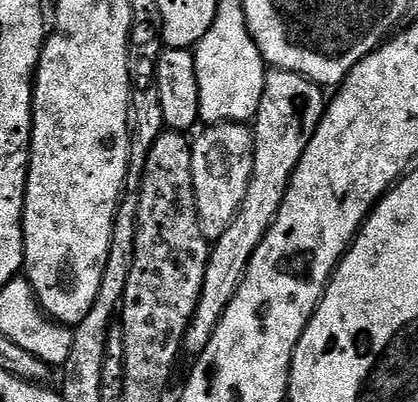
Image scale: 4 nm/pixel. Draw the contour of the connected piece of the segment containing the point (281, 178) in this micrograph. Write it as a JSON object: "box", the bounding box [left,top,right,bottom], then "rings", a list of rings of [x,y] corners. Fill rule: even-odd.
{"box":[183,68,324,356],"rings":[[[275,68],[265,73],[262,104],[258,104],[254,119],[256,147],[252,179],[246,188],[246,200],[242,200],[230,228],[222,232],[208,255],[206,280],[202,284],[192,322],[184,334],[183,349],[187,353],[189,350],[192,356],[199,356],[206,344],[210,344],[210,336],[214,336],[214,328],[218,328],[218,320],[222,320],[230,300],[234,300],[234,292],[238,292],[242,276],[250,264],[250,256],[254,256],[258,244],[262,244],[270,224],[274,224],[278,208],[282,208],[282,200],[286,196],[288,181],[292,179],[294,168],[298,168],[298,160],[302,160],[302,152],[306,152],[324,115],[324,94],[318,83],[301,74]]]}

